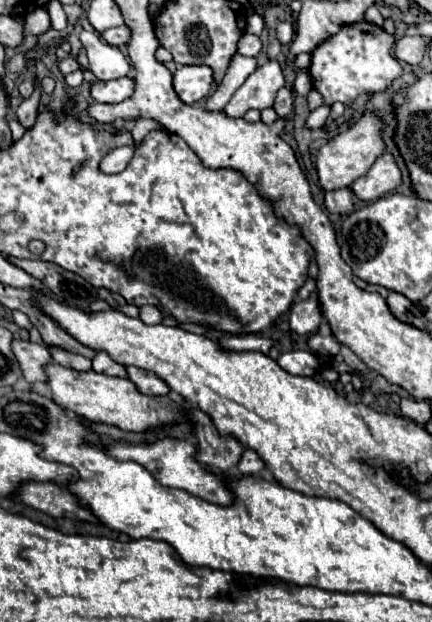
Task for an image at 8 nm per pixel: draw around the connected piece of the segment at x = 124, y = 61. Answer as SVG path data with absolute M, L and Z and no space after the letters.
M88 30L80 32L80 42L88 54L90 70L98 80L114 80L128 76L130 62L116 46L104 44L96 32Z

